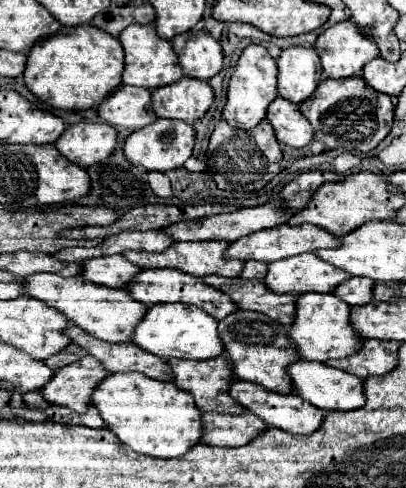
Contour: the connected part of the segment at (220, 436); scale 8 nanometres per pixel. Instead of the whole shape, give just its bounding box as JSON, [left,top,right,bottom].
[201,410,265,446]

